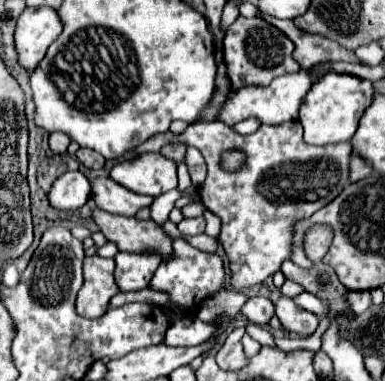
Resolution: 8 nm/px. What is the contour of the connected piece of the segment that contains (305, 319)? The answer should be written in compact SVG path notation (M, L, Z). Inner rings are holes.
M279 296L277 304L275 304L275 314L281 320L283 328L289 332L297 332L297 334L313 334L317 330L317 316L299 308L295 304L293 298L287 296Z

